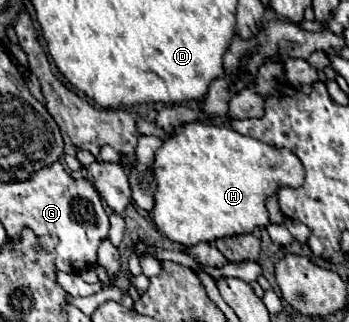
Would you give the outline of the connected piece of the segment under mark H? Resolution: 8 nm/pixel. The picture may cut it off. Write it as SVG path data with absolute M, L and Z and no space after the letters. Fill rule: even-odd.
M190 122L182 134L172 136L156 152L154 176L158 180L156 206L152 210L156 228L170 240L192 246L198 242L214 242L224 236L236 236L252 232L256 226L264 228L268 220L266 200L280 188L300 188L304 184L304 166L288 148L276 148L256 138L242 136L230 126L214 126L202 122Z

